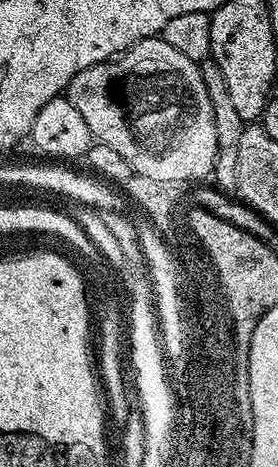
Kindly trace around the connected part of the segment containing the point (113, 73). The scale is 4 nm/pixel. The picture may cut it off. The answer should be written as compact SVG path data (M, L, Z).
M161 37L140 39L118 58L81 69L73 77L65 95L77 113L85 117L85 125L89 125L92 136L121 153L136 175L144 175L158 183L173 181L191 185L194 179L203 179L211 170L216 170L219 157L217 125L213 121L213 105L199 64L177 53L177 49Z

